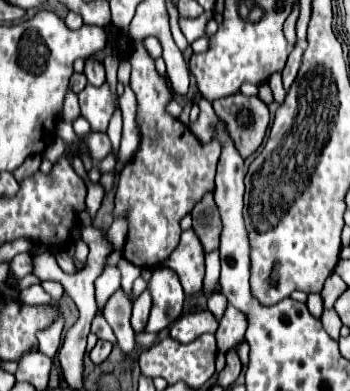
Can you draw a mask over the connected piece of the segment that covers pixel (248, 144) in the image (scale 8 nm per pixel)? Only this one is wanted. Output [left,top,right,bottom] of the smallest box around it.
[213,92,269,158]

